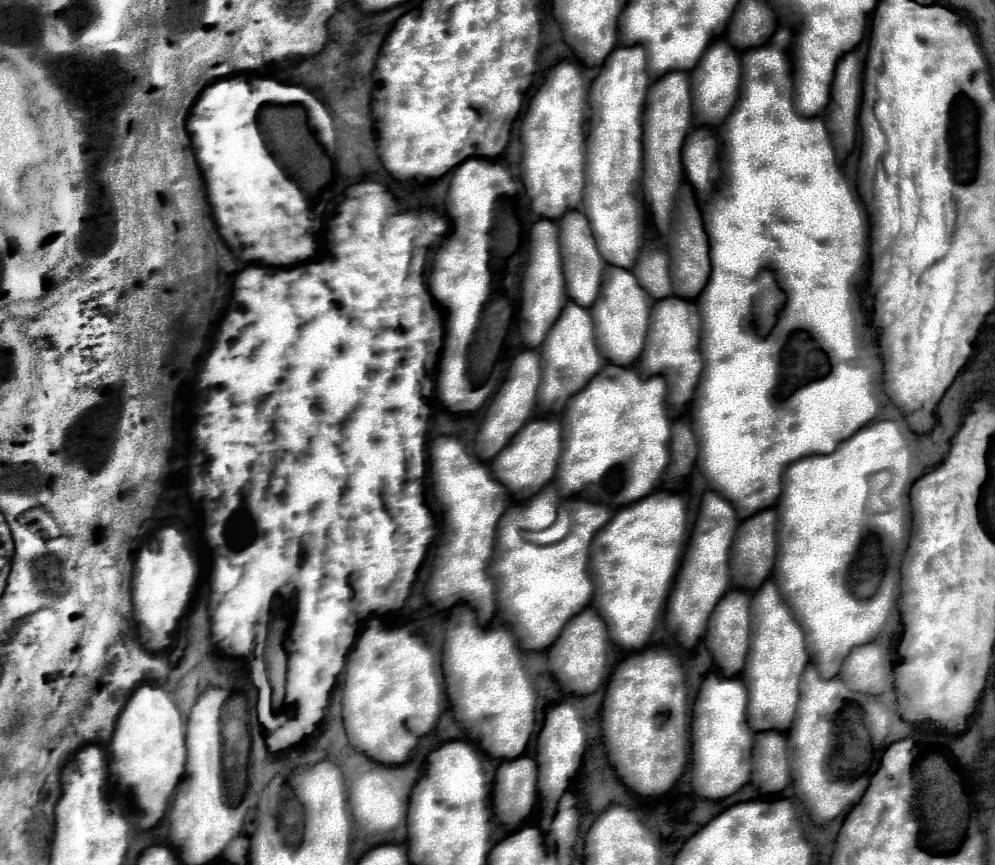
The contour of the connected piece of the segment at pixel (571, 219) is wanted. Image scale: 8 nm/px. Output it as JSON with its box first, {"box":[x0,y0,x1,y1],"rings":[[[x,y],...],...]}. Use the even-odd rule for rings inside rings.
{"box":[560,210,604,308],"rings":[[[572,210],[566,212],[560,220],[560,254],[562,254],[562,272],[566,278],[566,296],[570,300],[576,300],[576,304],[580,304],[582,308],[590,308],[600,292],[600,280],[602,280],[602,270],[604,270],[604,260],[596,250],[592,232],[588,228],[588,220],[584,214]]]}

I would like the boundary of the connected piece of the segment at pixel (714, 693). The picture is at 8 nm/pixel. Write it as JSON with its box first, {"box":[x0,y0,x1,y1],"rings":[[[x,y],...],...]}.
{"box":[692,672,752,800],"rings":[[[716,672],[702,680],[698,698],[692,712],[692,788],[704,800],[720,800],[738,792],[750,778],[750,754],[752,754],[752,730],[746,724],[746,688],[738,678],[722,678]]]}

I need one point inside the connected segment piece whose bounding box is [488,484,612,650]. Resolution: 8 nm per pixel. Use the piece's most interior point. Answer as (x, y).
(538, 588)

